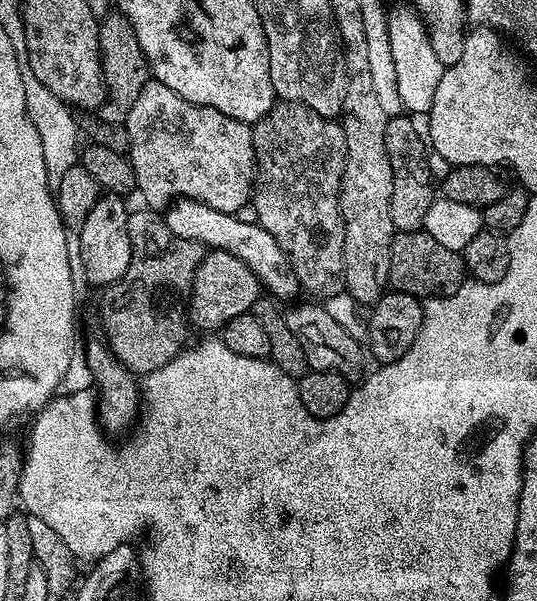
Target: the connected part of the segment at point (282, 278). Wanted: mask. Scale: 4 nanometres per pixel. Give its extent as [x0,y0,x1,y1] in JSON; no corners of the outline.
[165,200,300,302]

